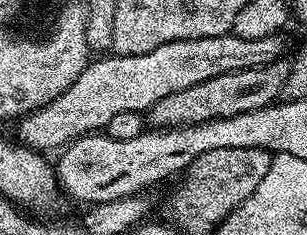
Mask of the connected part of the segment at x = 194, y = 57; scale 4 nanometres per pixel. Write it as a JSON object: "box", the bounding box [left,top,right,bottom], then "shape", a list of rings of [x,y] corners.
{"box":[16,32,285,150],"shape":[[[232,32],[213,35],[211,38],[167,42],[163,46],[155,46],[155,50],[147,54],[102,55],[87,65],[83,74],[79,74],[79,78],[75,78],[75,82],[71,82],[71,86],[67,86],[59,98],[16,121],[16,139],[24,147],[34,150],[64,149],[79,136],[108,129],[115,114],[145,114],[155,106],[155,102],[159,102],[159,98],[167,98],[167,94],[179,94],[179,90],[199,85],[207,78],[269,65],[284,53],[285,42],[282,38],[277,33],[264,38],[247,39]]]}

